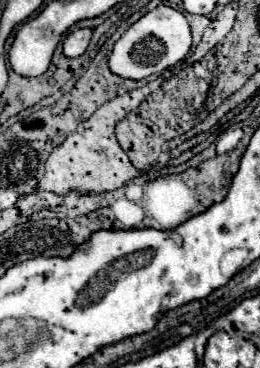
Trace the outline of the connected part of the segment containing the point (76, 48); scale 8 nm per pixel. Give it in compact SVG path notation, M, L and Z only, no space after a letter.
M79 28L63 40L63 54L69 56L69 58L77 58L87 50L89 42L91 42L91 30L89 28Z

